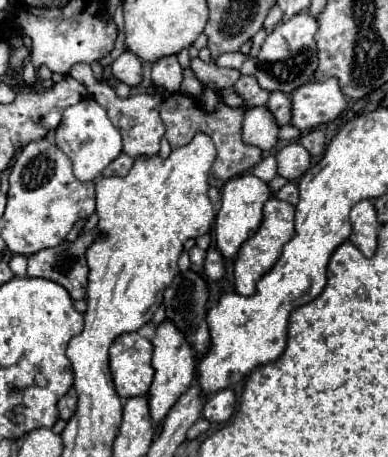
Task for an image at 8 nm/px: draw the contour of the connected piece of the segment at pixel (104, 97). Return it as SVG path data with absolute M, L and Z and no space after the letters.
M75 63L69 71L71 77L75 77L77 81L81 81L87 91L91 93L91 97L95 101L99 101L99 105L103 105L107 109L107 115L111 117L111 123L119 129L121 137L123 137L123 151L129 155L129 157L139 157L139 155L157 155L159 153L159 141L165 133L165 125L159 117L159 109L161 109L161 103L163 99L167 99L171 93L165 91L163 95L155 93L155 95L133 95L133 97L127 97L127 99L121 99L115 95L115 91L107 85L107 83L101 83L95 79L91 67L87 63Z

